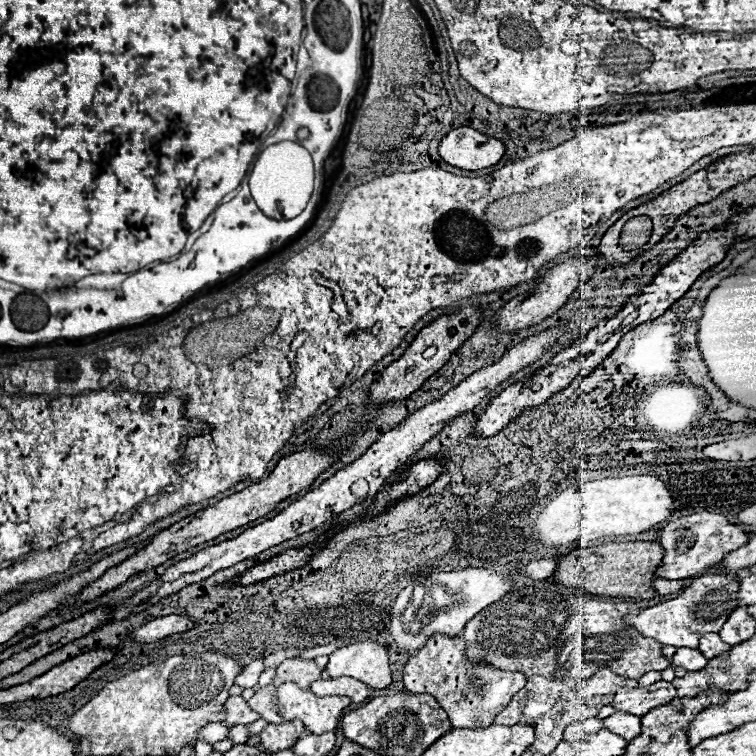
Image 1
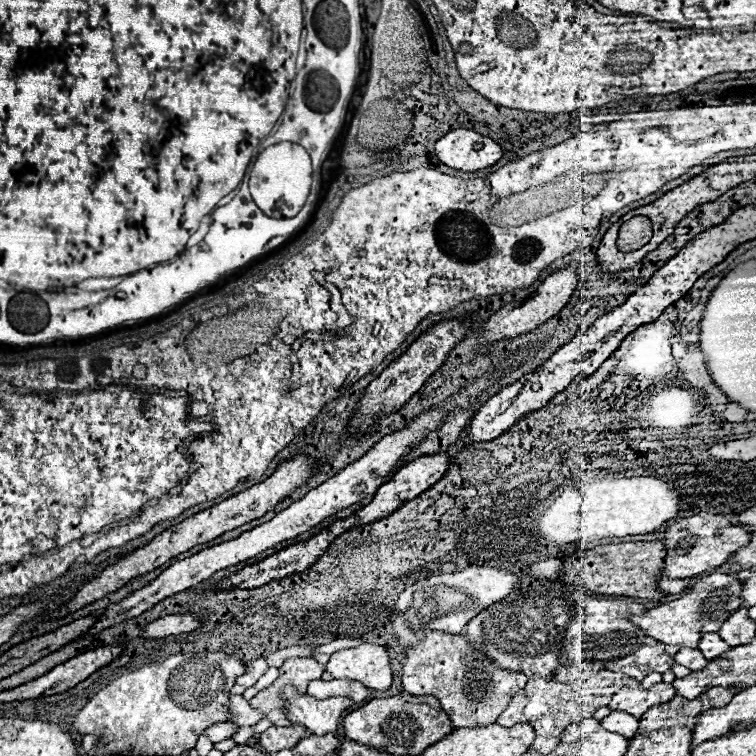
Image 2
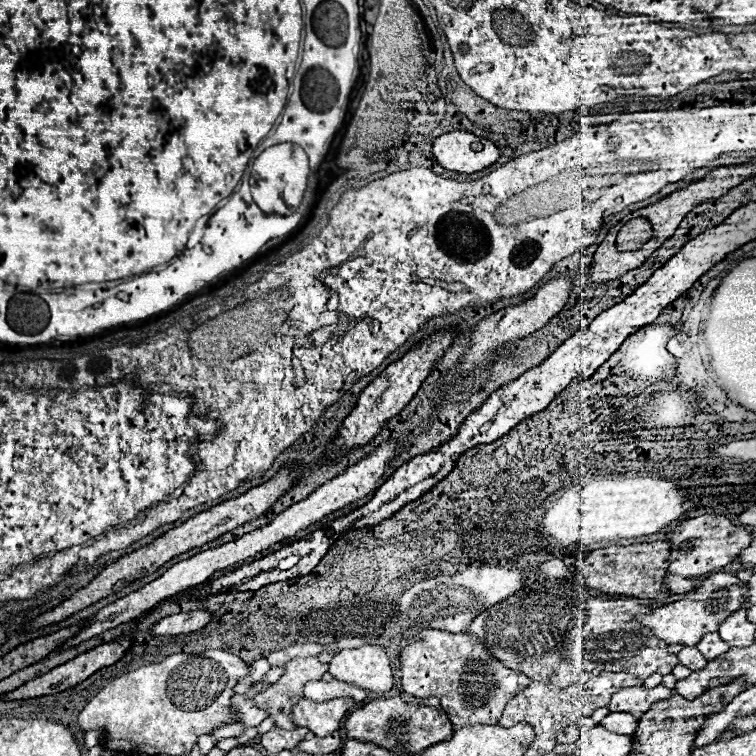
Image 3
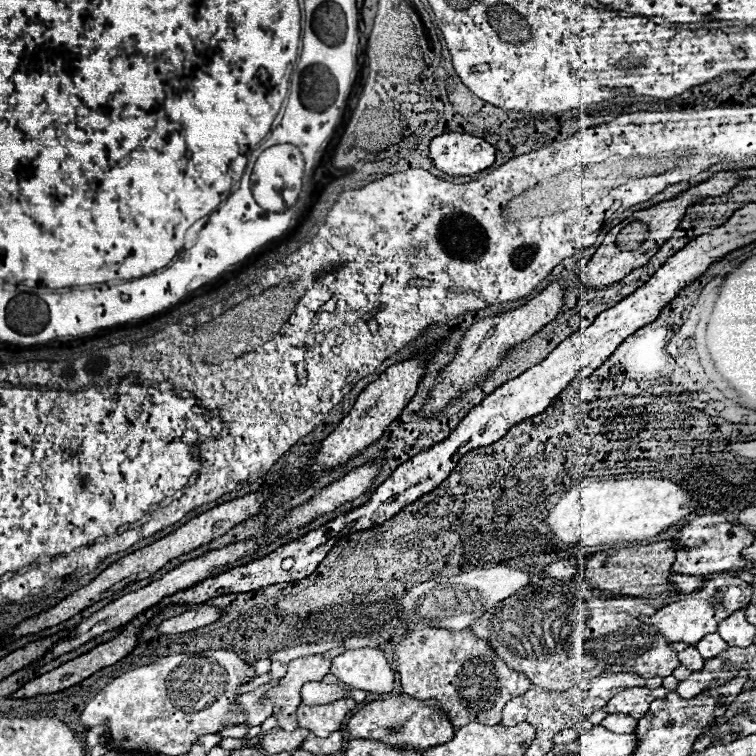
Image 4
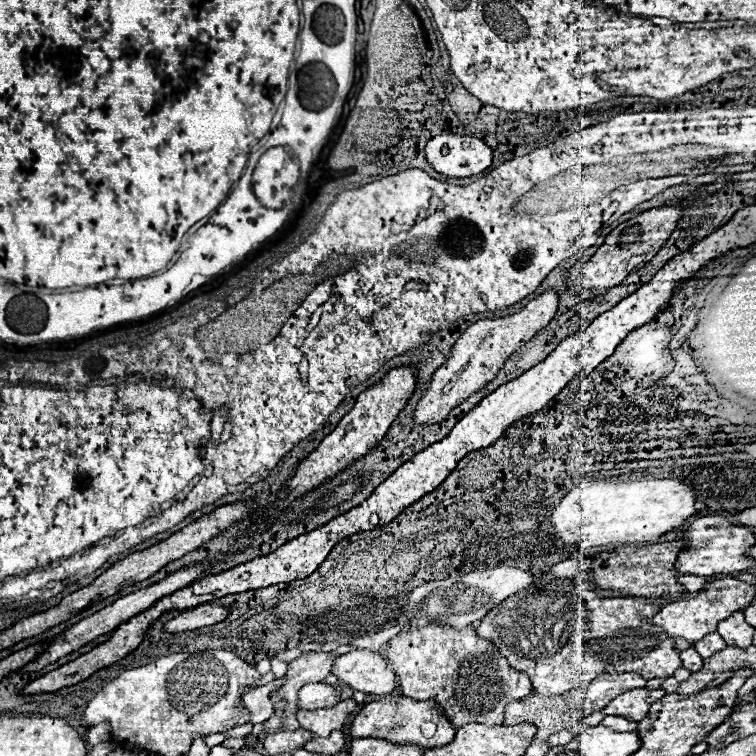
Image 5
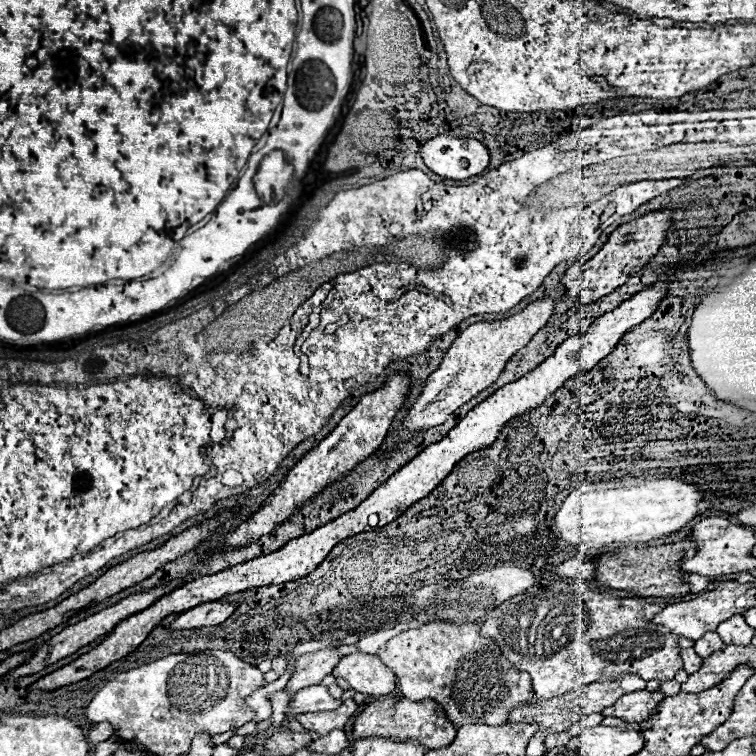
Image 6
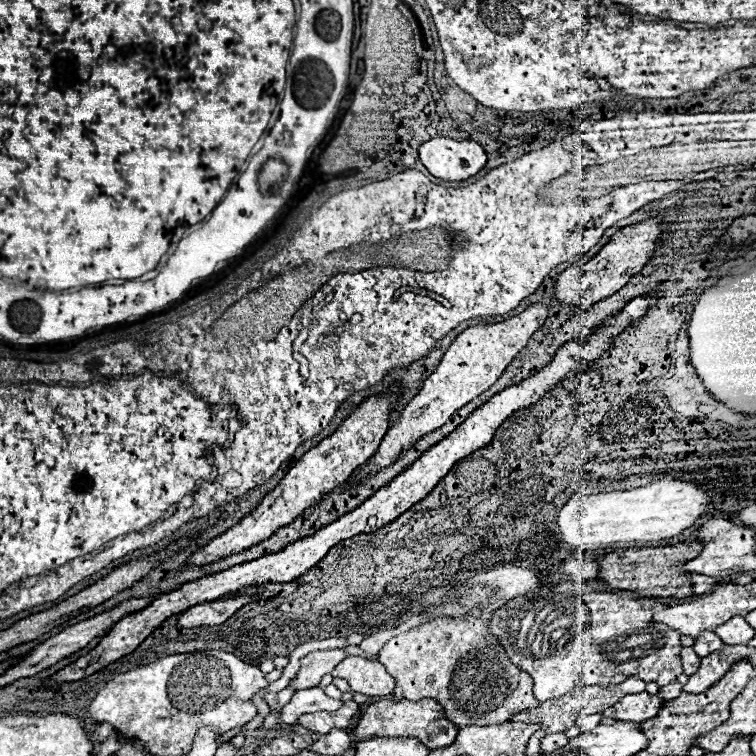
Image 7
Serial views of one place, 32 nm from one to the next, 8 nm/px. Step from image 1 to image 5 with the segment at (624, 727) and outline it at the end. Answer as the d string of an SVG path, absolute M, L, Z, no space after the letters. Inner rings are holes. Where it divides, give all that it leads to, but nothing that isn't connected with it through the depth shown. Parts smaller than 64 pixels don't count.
M606 716L601 724L612 728L612 730L636 730L638 728L638 722L626 720L622 716Z

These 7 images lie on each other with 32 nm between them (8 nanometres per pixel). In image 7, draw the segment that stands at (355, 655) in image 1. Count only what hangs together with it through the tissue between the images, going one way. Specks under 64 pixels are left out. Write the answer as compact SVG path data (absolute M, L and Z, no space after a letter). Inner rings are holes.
M348 656L334 670L334 678L344 678L354 692L366 696L388 696L394 692L394 678L376 658Z

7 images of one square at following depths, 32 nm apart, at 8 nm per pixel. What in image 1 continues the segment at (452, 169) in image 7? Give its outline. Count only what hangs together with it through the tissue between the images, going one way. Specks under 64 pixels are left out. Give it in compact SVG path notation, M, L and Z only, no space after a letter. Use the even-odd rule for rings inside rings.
M460 126L442 138L438 146L440 156L462 170L482 170L500 162L506 152L502 140L486 136L470 126Z

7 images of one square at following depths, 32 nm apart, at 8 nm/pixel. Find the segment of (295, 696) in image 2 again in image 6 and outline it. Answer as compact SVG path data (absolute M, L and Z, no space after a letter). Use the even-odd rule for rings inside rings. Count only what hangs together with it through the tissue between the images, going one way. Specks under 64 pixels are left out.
M346 700L342 702L336 710L322 710L322 712L304 712L300 716L296 716L296 720L310 732L316 732L320 736L328 734L330 730L344 730L344 726L348 724L348 720L354 716L358 704L354 700Z

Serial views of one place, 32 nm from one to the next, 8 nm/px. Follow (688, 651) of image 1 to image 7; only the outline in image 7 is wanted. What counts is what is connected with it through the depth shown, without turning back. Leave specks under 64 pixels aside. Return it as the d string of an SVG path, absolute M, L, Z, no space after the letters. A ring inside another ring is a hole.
M682 648L680 658L682 658L682 664L684 664L684 672L688 676L692 676L700 666L700 656L696 656L696 652L692 648Z

